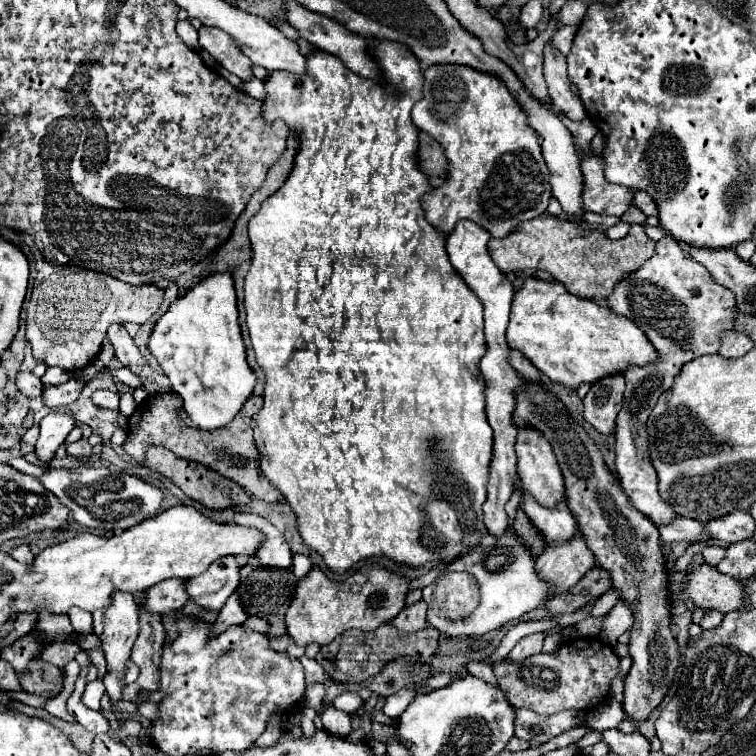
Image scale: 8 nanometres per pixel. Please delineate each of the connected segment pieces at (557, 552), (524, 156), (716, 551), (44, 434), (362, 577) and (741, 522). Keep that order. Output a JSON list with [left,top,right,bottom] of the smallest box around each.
[[535,535,595,597],[411,65,551,237],[701,545,725,567],[35,413,75,463],[285,563,409,647],[705,511,755,545]]

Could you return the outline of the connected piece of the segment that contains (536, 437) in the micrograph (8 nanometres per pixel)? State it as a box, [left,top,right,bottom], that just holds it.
[515,429,565,507]

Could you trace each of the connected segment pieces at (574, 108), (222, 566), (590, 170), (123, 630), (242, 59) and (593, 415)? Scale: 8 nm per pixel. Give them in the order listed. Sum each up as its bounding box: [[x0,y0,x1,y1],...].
[[543,45,587,121],[185,557,239,611],[581,155,633,217],[101,593,139,709],[199,27,253,81],[583,375,625,435]]

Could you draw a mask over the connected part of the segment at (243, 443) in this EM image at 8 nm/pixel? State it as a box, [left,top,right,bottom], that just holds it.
[123,393,281,503]

